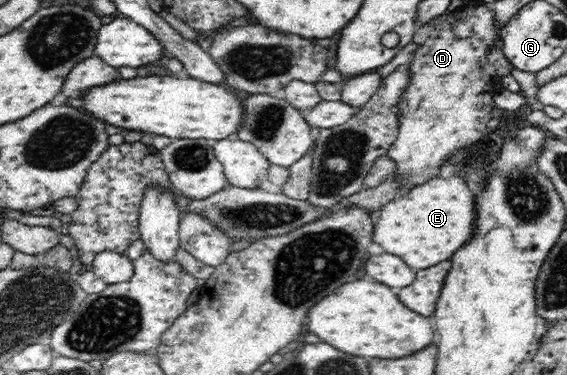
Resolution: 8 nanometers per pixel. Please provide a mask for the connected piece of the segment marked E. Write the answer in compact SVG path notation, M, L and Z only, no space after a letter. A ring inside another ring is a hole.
M456 176L450 179L435 177L433 180L421 187L411 189L409 193L397 197L396 200L385 205L381 209L381 217L375 225L373 240L377 242L387 253L400 257L414 270L433 267L441 261L451 259L452 255L461 249L473 235L475 235L477 199L469 190L466 181Z

